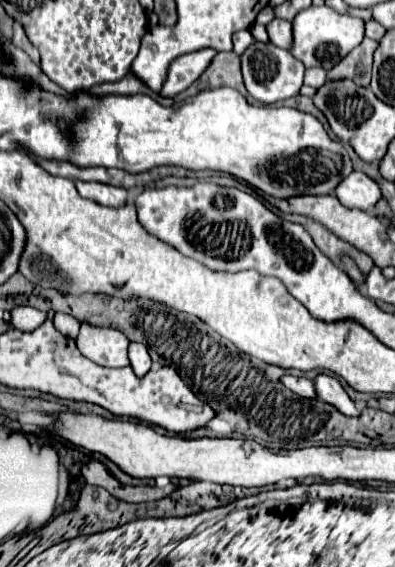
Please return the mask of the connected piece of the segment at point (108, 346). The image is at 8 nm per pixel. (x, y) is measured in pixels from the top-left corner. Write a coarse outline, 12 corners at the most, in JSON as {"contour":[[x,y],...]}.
{"contour":[[83,323],[79,351],[103,367],[129,365],[119,329]]}

